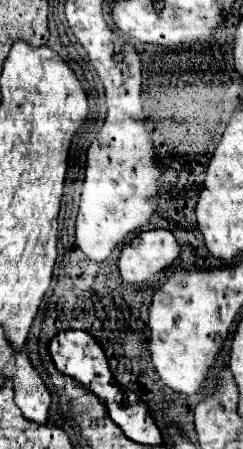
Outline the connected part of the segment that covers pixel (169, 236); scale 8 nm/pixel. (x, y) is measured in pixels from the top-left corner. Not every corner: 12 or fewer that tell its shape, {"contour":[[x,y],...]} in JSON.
{"contour":[[141,231],[123,245],[125,283],[143,283],[179,257],[171,231]]}

